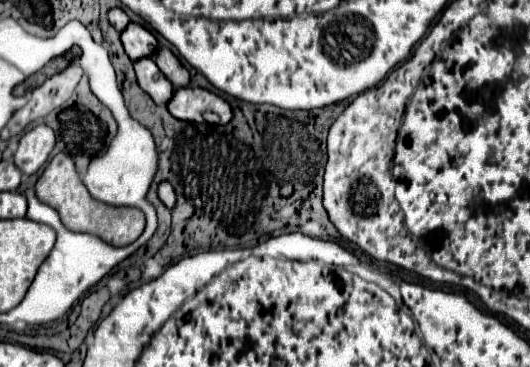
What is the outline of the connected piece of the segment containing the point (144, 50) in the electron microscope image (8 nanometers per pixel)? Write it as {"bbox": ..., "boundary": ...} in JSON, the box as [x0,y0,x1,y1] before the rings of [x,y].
{"bbox":[122,24,158,62],"boundary":[[[128,24],[128,28],[122,32],[122,44],[132,62],[150,58],[158,50],[158,40],[140,24]]]}

